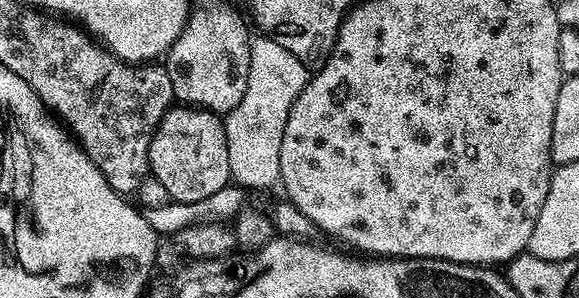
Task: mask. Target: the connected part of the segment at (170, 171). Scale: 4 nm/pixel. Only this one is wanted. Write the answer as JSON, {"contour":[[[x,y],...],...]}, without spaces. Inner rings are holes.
{"contour":[[[191,105],[169,107],[152,135],[148,169],[151,178],[162,181],[162,186],[166,188],[169,200],[173,203],[202,201],[202,197],[210,197],[214,193],[218,193],[218,189],[229,186],[232,174],[230,173],[230,153],[226,149],[224,119],[217,112],[205,111],[203,107]]]}

